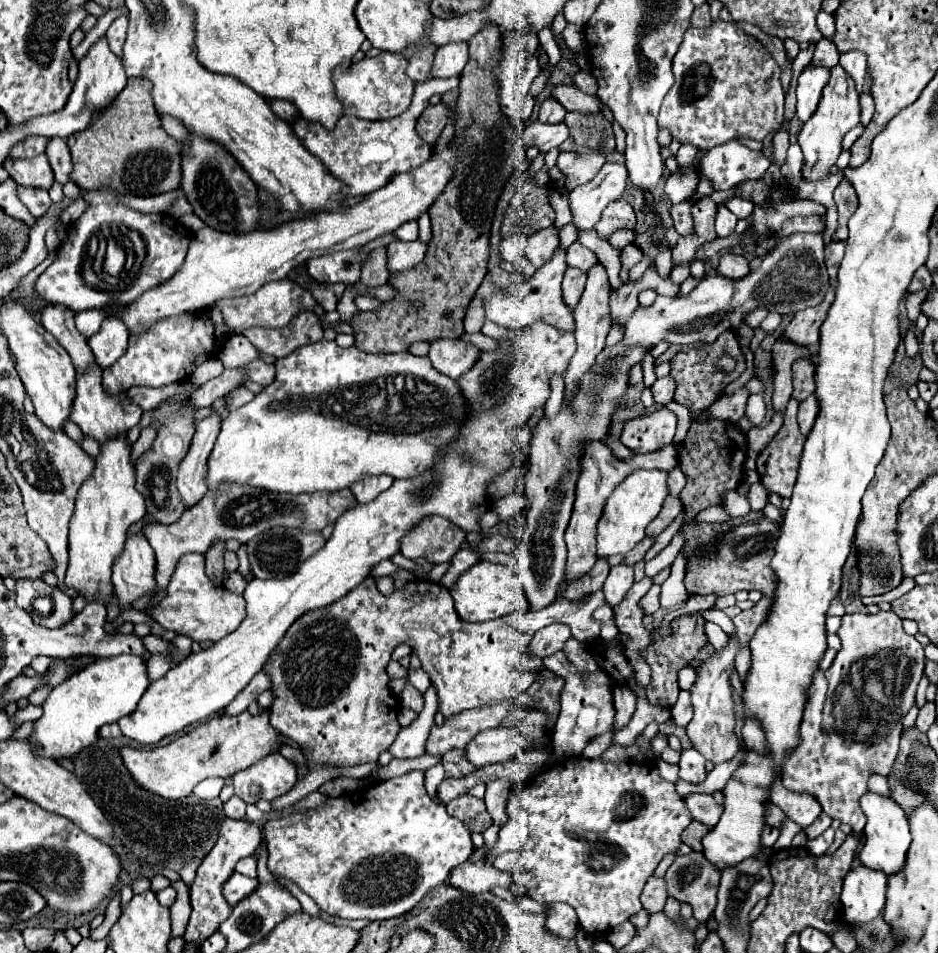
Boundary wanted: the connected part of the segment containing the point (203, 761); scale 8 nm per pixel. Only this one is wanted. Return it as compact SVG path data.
M270 711L250 715L216 715L206 723L200 723L190 733L176 737L164 747L154 751L142 751L122 747L122 759L136 783L166 799L180 799L192 793L192 789L206 777L232 777L236 771L248 769L270 753L276 753L282 745L278 731L270 725Z

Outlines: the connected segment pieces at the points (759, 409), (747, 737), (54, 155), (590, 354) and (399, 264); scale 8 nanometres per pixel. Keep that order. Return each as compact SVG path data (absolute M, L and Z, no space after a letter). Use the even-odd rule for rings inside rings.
M750 395L744 415L746 415L746 419L750 421L752 427L756 427L756 425L760 425L764 421L764 417L766 417L766 403L764 403L762 395Z
M746 723L746 725L742 725L742 737L744 737L744 741L746 741L746 745L748 747L752 747L752 749L756 749L756 751L766 751L766 745L764 745L764 737L762 737L764 733L760 731L760 727L758 725L752 725L752 723Z
M52 137L46 147L46 155L48 155L50 167L54 171L56 183L66 185L70 181L70 173L72 173L72 159L70 159L70 151L68 151L66 141L60 137Z
M596 263L590 271L588 271L588 281L586 281L586 289L582 293L582 299L578 303L578 307L574 309L574 319L576 319L576 353L570 359L570 365L564 373L564 383L566 383L566 397L574 395L574 389L578 385L578 379L590 371L590 367L596 361L596 353L600 353L604 349L604 341L606 335L610 331L610 319L608 319L608 297L610 297L610 283L608 283L608 275L606 269Z
M394 241L394 243L390 243L388 245L388 271L390 271L390 277L416 267L424 259L426 251L428 251L428 245L420 243L420 241L412 241L412 243Z

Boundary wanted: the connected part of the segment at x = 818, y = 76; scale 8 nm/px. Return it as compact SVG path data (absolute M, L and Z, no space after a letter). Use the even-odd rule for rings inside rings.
M812 63L804 67L804 71L798 77L798 107L796 107L796 117L800 121L810 119L810 115L816 111L822 95L822 87L828 81L828 69L826 67L814 67Z

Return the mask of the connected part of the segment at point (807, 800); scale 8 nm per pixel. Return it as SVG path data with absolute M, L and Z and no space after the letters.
M776 779L772 787L772 803L778 805L784 815L798 823L802 829L806 829L810 823L818 819L822 809L818 807L818 801L812 795L796 795L794 791L786 789L780 779Z

